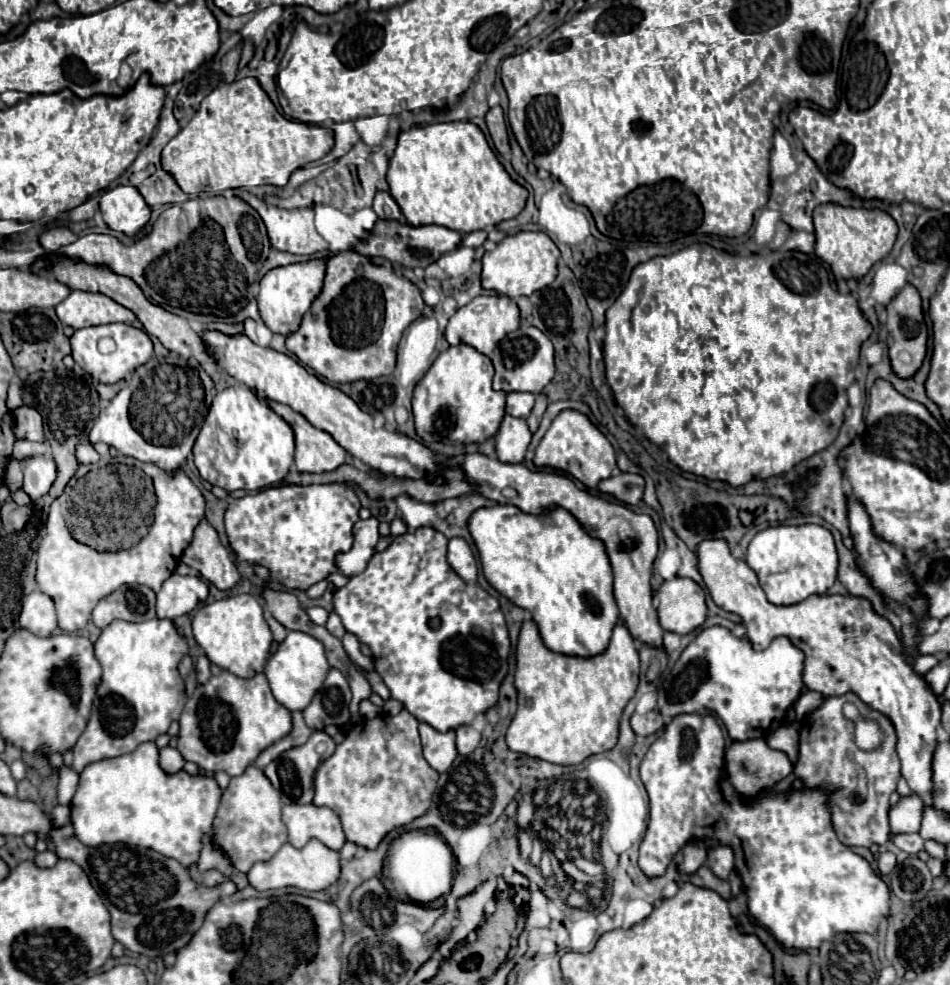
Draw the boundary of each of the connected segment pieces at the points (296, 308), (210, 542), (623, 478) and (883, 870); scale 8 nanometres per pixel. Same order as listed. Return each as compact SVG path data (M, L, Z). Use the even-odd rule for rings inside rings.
M329 251L329 255L325 255L321 259L309 259L303 263L291 263L291 265L275 267L263 275L261 291L257 297L257 307L259 307L259 315L261 315L263 323L273 333L289 335L289 333L299 329L305 311L311 307L313 299L319 295L319 291L323 287L327 259L331 259L335 255L337 255L337 251Z
M205 519L195 527L193 541L183 551L181 561L195 569L203 579L211 581L217 589L231 589L239 583L239 571L235 563L221 545L217 531Z
M617 473L617 475L611 475L609 479L603 479L597 485L601 493L613 495L625 505L637 505L643 497L643 487L645 487L643 477L635 473Z
M881 853L879 857L877 857L877 867L879 867L879 873L881 875L889 875L893 869L895 869L895 865L897 865L897 859L895 859L895 855L893 853Z

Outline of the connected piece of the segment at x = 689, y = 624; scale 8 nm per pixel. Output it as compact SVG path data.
M675 577L659 587L657 611L663 629L687 635L705 623L705 593L693 579Z

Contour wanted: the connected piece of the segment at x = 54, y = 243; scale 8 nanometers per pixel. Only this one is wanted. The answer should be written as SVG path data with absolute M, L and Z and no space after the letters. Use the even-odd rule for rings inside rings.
M53 227L39 237L39 245L47 251L57 251L59 247L73 243L75 239L77 239L77 235L71 233L67 227Z

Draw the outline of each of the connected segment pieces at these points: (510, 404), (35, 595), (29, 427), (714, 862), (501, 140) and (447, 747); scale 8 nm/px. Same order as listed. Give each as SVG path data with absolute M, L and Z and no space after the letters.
M511 391L511 395L507 395L507 413L513 417L527 417L533 409L535 403L535 395L527 395L521 391Z
M33 591L25 597L19 613L19 625L39 637L47 637L57 629L57 617L53 599L41 591Z
M21 407L13 411L13 431L17 439L29 439L29 441L45 441L43 433L43 419L33 407Z
M719 845L717 849L711 849L709 857L707 857L707 865L711 867L711 871L717 877L725 879L733 871L733 851L731 851L731 847Z
M499 105L489 109L485 119L487 119L487 127L489 127L489 133L491 133L491 139L493 139L495 147L497 147L497 151L503 157L509 157L511 155L511 147L509 147L509 135L507 135L507 125L505 125L503 109Z
M419 723L419 735L421 735L421 745L423 745L423 755L427 763L439 771L445 773L453 759L457 757L457 747L455 747L455 733L453 731L435 731L427 723Z

